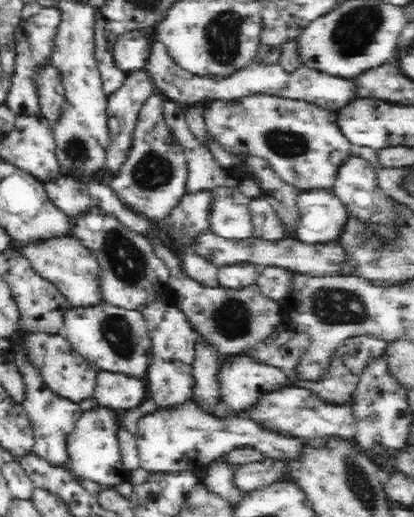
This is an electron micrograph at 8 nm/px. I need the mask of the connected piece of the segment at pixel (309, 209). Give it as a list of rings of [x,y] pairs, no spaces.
[[[308,191],[297,197],[300,223],[294,239],[306,243],[334,243],[346,231],[349,213],[333,191]]]

